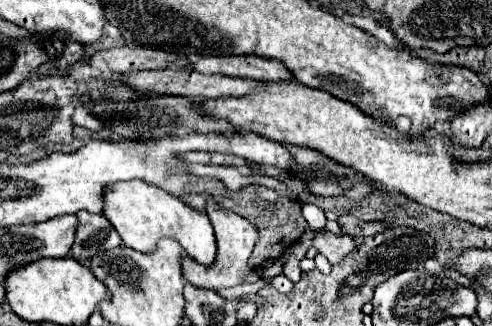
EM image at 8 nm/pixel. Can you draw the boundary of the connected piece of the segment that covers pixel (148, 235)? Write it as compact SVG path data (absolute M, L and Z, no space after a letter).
M140 179L120 181L108 187L108 195L104 197L104 203L106 207L102 215L114 225L114 229L118 231L126 247L136 249L140 253L152 253L160 239L170 237L170 239L176 239L184 247L184 251L198 263L206 267L214 265L216 237L206 213L194 211L192 207L180 203L180 199L170 197L166 191L160 191L158 187L152 187Z

